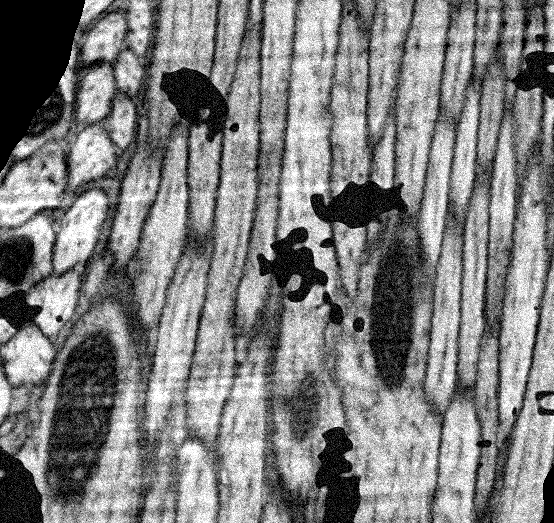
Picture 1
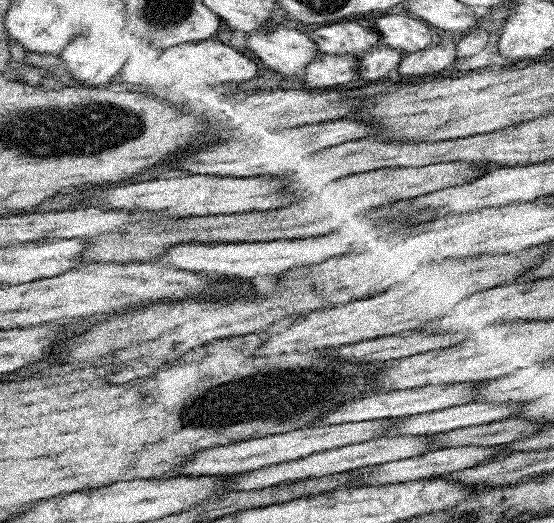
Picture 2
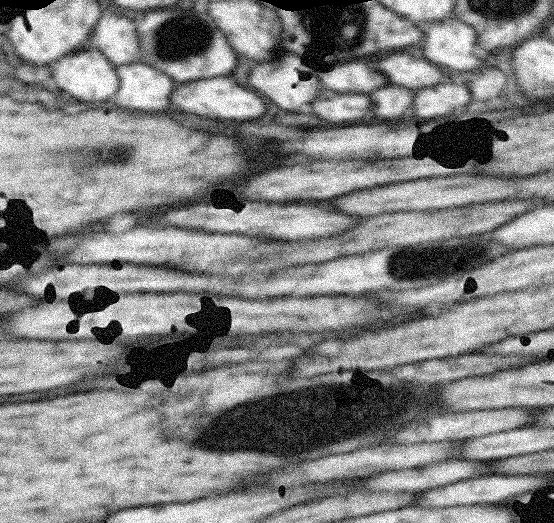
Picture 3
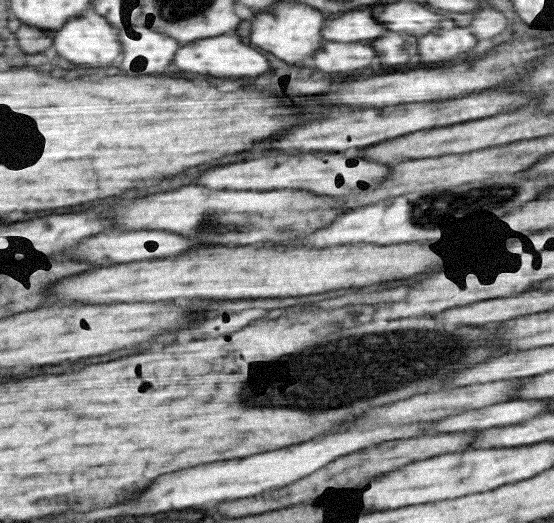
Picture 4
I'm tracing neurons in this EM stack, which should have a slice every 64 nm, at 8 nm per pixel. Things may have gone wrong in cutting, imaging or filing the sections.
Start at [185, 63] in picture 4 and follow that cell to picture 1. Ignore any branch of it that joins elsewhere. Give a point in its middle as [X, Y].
[76, 240]

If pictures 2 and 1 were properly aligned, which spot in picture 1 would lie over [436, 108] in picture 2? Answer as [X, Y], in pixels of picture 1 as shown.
[182, 32]

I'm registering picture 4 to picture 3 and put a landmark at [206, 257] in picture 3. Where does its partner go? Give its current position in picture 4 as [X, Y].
[224, 218]

